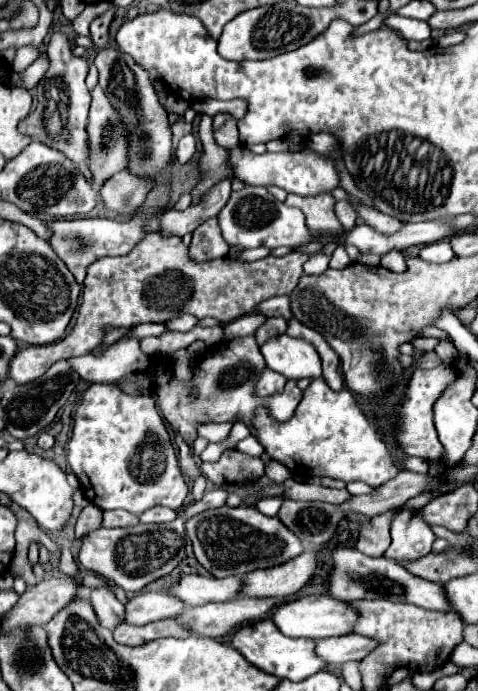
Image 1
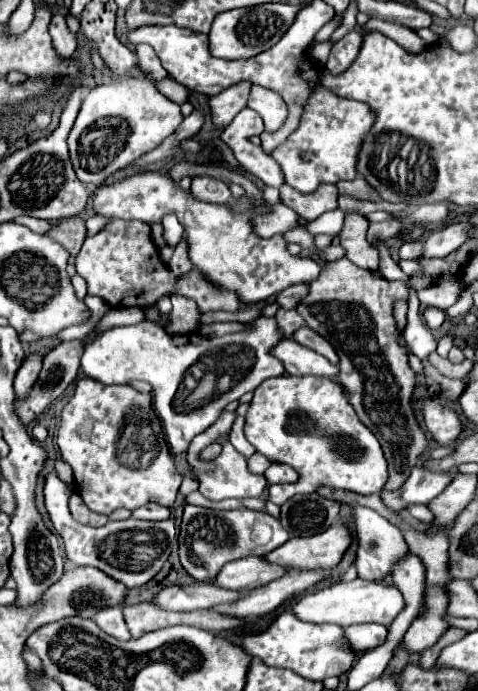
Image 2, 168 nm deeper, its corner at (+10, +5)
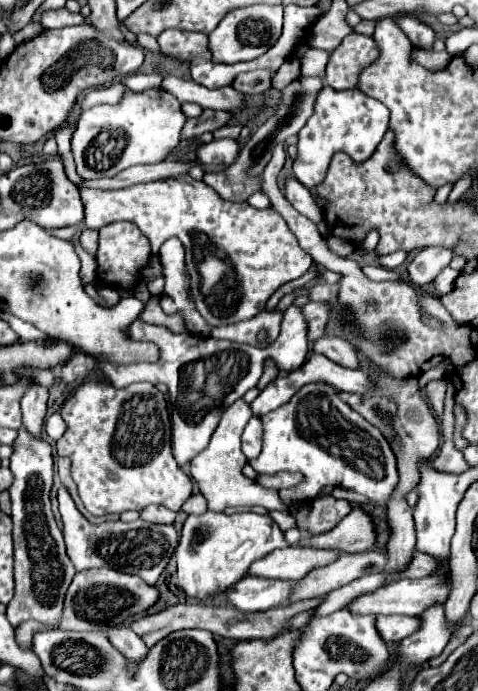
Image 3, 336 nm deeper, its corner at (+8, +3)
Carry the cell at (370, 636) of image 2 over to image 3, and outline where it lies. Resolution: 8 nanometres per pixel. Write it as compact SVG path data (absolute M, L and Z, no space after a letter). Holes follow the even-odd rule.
M377 617L377 631L385 643L397 643L419 627L417 617Z

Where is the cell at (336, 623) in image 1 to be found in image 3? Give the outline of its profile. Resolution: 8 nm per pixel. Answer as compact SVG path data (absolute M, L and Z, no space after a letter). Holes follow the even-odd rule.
M425 577L425 579L415 579L415 581L391 581L371 593L363 593L355 597L347 609L353 615L409 615L417 617L423 613L423 609L431 607L435 601L445 601L449 593L449 577L447 581L435 581L435 577Z

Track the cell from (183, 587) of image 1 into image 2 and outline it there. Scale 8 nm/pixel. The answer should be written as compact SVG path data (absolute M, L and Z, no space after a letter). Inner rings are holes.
M251 555L249 559L237 559L237 563L227 563L211 583L235 591L251 591L283 575L287 573L281 571L277 563L265 563L265 557Z

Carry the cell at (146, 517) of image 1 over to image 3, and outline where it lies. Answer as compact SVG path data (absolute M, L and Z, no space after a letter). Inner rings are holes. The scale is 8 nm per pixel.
M147 505L141 511L141 519L149 521L149 523L173 523L175 513L167 507L161 507L161 505Z

